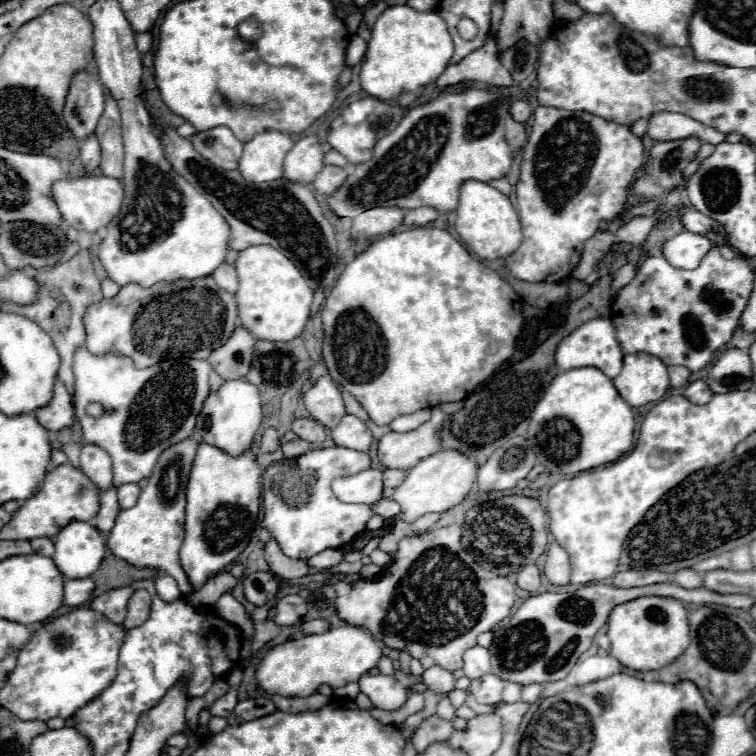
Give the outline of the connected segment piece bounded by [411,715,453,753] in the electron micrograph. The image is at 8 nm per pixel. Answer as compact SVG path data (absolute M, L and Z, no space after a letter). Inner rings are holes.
M431 715L429 719L425 719L425 721L417 727L417 731L415 731L411 743L413 743L415 751L421 753L421 751L425 751L429 745L433 745L433 743L445 743L445 741L449 741L449 735L451 735L451 733L453 733L453 725L451 725L449 721L443 721L443 719L439 719L437 715Z

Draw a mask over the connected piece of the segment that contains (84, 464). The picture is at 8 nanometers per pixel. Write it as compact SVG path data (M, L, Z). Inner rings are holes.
M83 445L83 449L81 449L81 471L93 481L93 485L99 491L107 491L109 487L113 487L111 459L101 447Z

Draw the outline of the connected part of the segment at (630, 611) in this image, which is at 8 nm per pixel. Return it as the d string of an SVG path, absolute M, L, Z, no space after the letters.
M645 595L645 597L641 597L641 599L633 599L633 601L629 601L629 603L621 603L621 605L617 605L613 611L611 611L611 615L609 615L609 621L607 621L607 637L609 637L609 641L611 641L611 655L621 663L621 665L625 665L625 667L629 667L629 669L635 669L635 672L627 672L627 675L633 675L633 677L639 677L639 679L643 679L640 676L640 672L637 675L637 671L651 671L651 669L661 669L661 667L665 667L665 665L669 665L671 661L675 661L685 649L687 649L687 645L689 645L689 623L687 623L687 609L685 609L685 605L679 601L679 599L669 599L669 597L659 597L659 595Z

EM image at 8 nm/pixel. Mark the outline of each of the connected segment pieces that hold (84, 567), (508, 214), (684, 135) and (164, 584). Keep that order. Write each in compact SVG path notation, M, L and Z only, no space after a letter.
M83 521L65 525L53 543L53 563L67 579L91 577L105 555L105 537L91 523Z
M465 181L461 185L455 229L467 245L467 249L475 253L479 259L487 261L509 257L521 243L521 223L509 197L493 189L489 183L481 181Z
M669 111L655 113L649 119L647 135L653 141L677 141L677 139L689 139L689 137L697 137L703 143L711 143L711 145L719 145L725 141L725 135L719 133L717 129L707 127L687 115L669 113Z
M159 573L155 577L155 589L157 589L157 595L163 599L163 601L175 601L181 597L181 591L177 587L177 581L171 577L171 575L165 575L165 573Z

